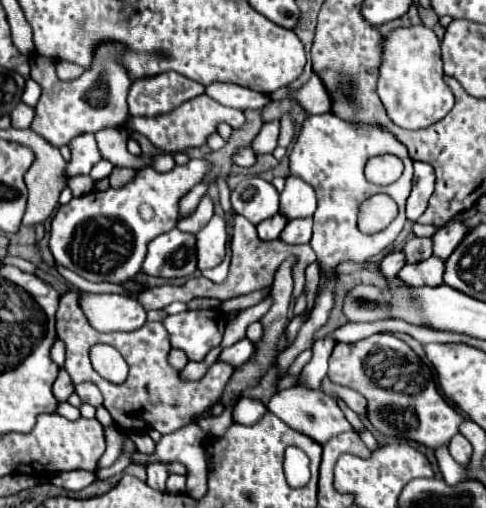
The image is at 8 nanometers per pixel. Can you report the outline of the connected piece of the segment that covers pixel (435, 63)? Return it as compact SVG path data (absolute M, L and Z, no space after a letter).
M399 27L385 35L377 93L391 121L403 129L425 129L441 121L453 109L453 93L443 81L439 39L429 27Z

